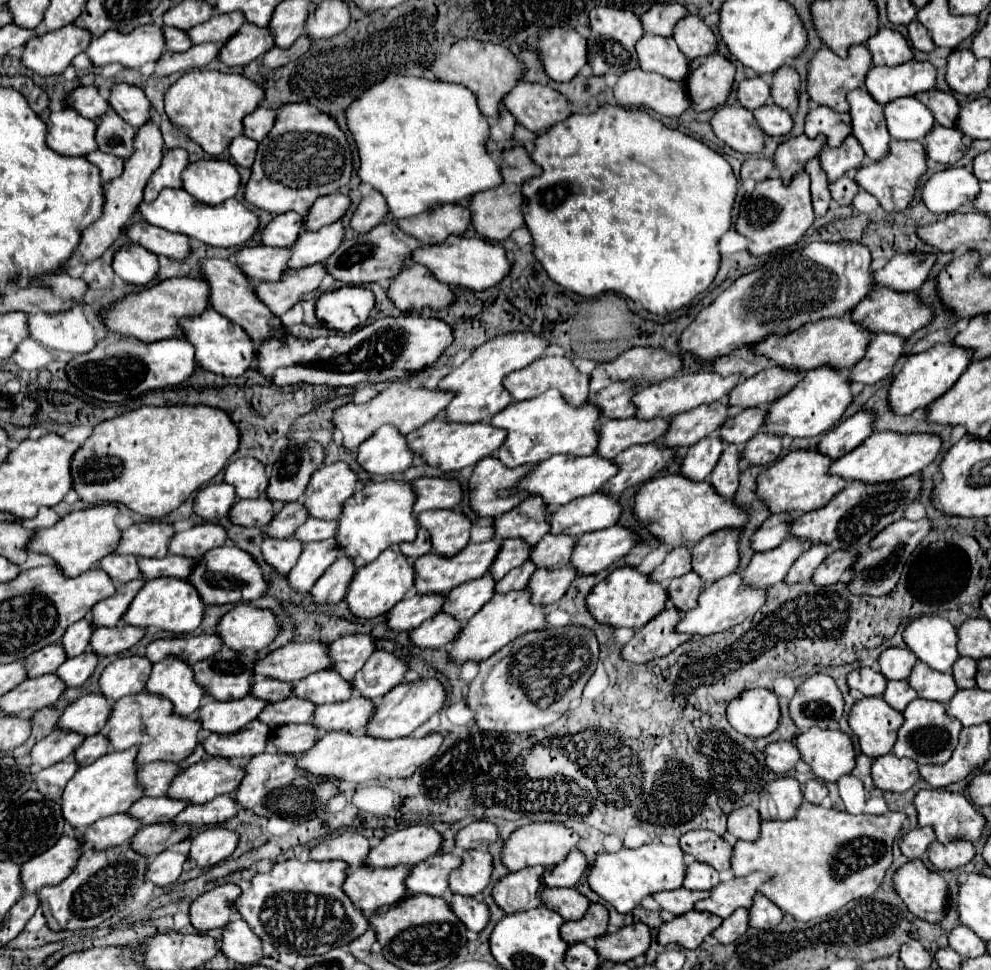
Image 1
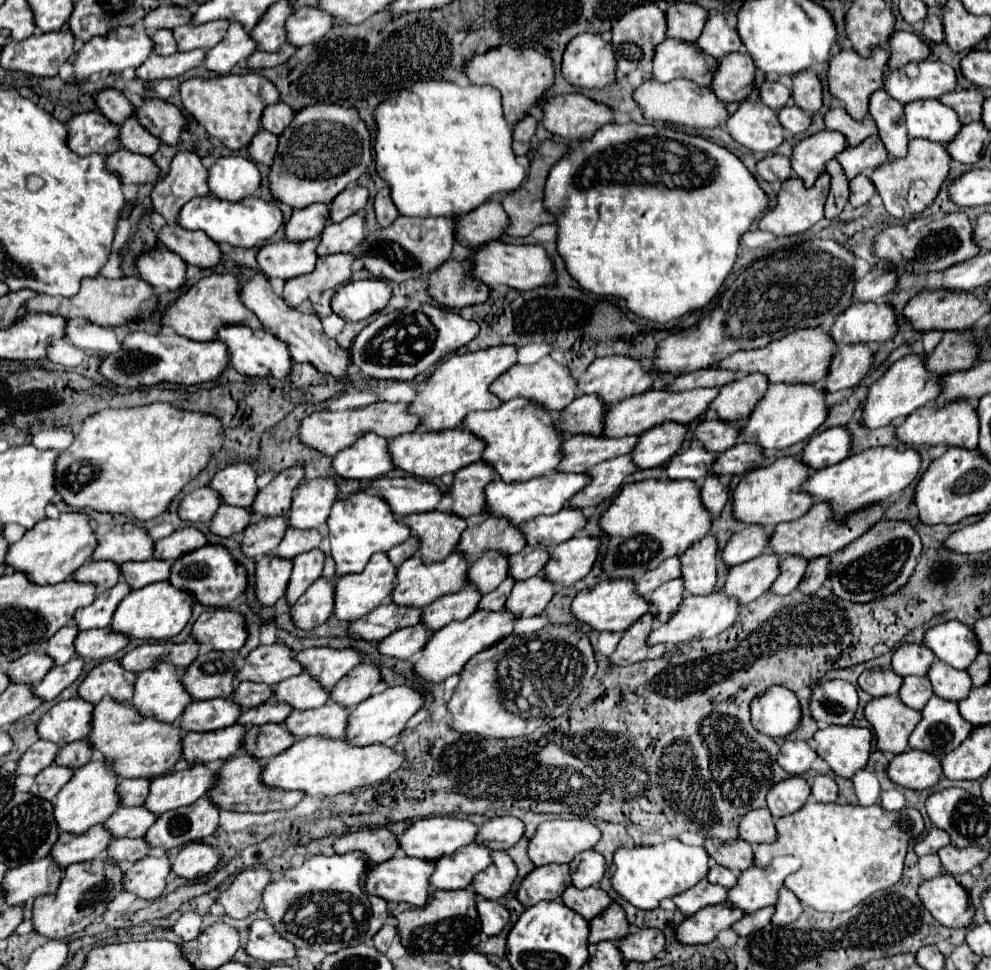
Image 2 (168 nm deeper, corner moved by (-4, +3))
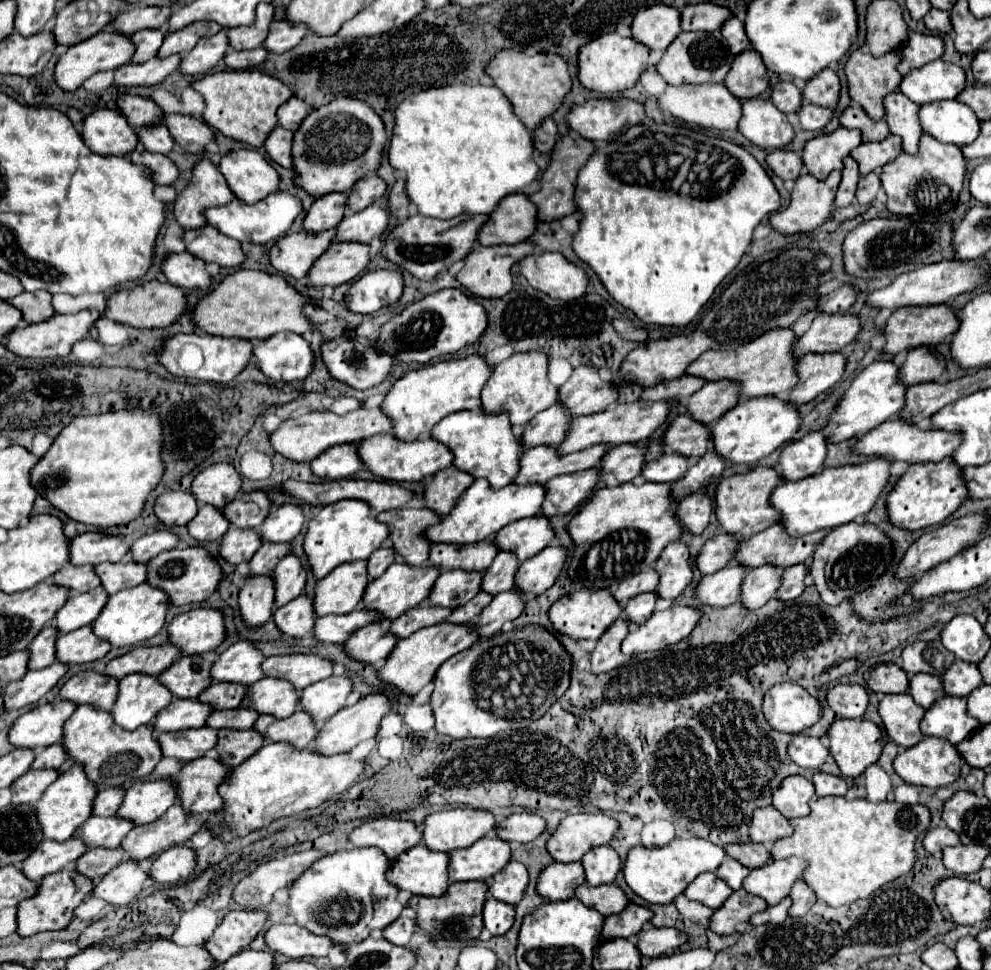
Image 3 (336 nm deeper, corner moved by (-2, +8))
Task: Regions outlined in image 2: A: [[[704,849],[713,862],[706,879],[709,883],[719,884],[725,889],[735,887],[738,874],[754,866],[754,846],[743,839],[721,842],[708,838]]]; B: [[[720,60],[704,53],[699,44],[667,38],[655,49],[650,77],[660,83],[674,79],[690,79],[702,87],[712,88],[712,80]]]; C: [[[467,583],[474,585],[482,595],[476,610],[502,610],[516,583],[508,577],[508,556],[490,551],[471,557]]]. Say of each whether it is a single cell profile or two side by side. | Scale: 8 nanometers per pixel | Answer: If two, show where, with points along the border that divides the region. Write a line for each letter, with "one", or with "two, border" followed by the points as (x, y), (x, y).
A: two, border (713, 863), (726, 866), (737, 874)
B: one
C: two, border (507, 575), (494, 589), (482, 595)

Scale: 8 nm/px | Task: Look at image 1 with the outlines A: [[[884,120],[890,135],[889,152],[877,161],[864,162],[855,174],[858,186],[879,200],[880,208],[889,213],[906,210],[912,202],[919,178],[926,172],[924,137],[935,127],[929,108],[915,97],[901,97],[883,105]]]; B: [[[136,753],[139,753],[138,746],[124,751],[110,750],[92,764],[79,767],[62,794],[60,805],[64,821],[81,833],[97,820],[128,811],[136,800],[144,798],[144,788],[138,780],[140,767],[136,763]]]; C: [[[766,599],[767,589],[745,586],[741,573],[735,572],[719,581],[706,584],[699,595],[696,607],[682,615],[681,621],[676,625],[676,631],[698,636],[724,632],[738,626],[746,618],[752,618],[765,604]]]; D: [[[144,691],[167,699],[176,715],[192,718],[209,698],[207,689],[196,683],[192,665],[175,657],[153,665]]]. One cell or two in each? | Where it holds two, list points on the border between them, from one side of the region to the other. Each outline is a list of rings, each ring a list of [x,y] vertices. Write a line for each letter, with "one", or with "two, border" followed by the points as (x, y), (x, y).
A: two, border (890, 139), (920, 140), (922, 142)
B: one
C: one
D: one

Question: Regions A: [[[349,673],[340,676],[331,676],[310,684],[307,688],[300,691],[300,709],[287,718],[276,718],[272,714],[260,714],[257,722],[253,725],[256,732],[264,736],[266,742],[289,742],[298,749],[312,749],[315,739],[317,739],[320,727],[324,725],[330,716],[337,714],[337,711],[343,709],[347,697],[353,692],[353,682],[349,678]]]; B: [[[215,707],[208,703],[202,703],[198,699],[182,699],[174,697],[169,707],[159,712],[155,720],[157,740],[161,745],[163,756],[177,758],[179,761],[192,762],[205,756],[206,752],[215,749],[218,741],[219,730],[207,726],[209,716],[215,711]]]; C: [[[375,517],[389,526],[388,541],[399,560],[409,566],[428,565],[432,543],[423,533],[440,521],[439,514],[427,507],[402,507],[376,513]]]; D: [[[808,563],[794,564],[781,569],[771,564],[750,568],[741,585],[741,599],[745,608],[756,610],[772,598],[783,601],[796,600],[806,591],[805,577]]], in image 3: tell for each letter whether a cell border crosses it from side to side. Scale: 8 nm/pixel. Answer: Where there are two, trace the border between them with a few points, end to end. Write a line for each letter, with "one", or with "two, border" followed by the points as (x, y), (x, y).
A: two, border (300, 709), (302, 708), (306, 711), (319, 727)
B: two, border (206, 725), (178, 729), (176, 731), (157, 732)
C: one
D: two, border (784, 569), (782, 571), (782, 580), (775, 594), (776, 597)

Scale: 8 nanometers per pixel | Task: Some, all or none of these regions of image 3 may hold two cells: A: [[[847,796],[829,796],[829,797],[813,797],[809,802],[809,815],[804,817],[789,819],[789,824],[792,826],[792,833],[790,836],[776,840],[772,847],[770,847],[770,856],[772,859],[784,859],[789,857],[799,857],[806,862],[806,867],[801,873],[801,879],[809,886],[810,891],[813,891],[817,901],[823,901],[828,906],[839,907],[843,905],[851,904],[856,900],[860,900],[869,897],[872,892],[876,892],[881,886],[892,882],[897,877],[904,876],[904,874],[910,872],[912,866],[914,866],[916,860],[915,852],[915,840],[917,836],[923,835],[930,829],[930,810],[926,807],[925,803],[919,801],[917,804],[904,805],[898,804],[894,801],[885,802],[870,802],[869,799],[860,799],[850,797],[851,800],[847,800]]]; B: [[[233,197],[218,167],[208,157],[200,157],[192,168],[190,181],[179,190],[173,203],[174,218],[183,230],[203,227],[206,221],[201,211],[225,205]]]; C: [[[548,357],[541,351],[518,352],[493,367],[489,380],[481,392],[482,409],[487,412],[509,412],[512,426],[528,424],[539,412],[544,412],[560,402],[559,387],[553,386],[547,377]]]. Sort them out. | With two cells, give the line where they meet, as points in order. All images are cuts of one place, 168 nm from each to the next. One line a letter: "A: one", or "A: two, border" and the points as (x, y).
A: one
B: one
C: one

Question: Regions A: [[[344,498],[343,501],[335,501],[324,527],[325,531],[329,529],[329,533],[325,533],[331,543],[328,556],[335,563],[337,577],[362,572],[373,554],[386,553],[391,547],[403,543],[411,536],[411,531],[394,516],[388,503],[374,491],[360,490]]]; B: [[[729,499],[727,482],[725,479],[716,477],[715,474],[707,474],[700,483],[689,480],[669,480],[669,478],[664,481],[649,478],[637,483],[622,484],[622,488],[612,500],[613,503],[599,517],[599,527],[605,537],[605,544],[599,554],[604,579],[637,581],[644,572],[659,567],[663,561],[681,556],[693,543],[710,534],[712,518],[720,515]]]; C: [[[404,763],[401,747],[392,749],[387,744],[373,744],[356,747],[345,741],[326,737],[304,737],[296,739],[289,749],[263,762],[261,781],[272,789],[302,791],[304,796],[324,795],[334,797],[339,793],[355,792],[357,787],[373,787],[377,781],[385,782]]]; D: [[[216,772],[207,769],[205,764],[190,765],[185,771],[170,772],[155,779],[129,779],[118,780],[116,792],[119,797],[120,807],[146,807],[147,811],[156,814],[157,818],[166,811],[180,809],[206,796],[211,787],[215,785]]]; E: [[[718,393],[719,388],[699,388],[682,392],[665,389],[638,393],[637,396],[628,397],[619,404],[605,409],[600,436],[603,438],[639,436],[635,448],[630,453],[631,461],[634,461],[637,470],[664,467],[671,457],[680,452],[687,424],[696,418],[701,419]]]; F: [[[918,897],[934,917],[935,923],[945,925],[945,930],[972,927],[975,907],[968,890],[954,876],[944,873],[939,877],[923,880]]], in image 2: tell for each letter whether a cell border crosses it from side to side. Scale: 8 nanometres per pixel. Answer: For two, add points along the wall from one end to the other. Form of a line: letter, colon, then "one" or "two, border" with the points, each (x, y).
A: one
B: two, border (699, 483), (700, 500), (712, 517)
C: one
D: two, border (150, 779), (148, 792), (142, 805)
E: two, border (686, 425), (684, 423), (666, 421), (648, 428), (639, 436)
F: one

